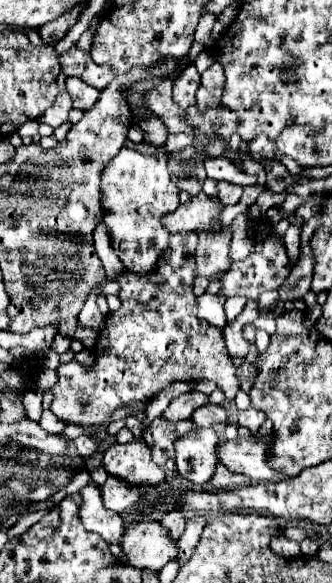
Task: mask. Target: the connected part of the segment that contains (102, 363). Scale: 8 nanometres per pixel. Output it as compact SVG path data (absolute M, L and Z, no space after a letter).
M177 232L171 234L169 248L161 252L153 272L127 278L127 268L123 268L123 272L115 276L115 282L121 286L117 294L121 306L106 316L105 328L95 347L95 362L83 366L71 360L57 368L59 380L51 390L55 396L51 410L65 424L95 428L95 434L89 434L97 440L95 454L103 454L109 446L107 426L117 408L135 402L147 406L161 390L177 380L213 380L229 400L233 400L239 390L237 366L229 354L225 354L223 332L197 318L193 293L195 246L195 232Z

